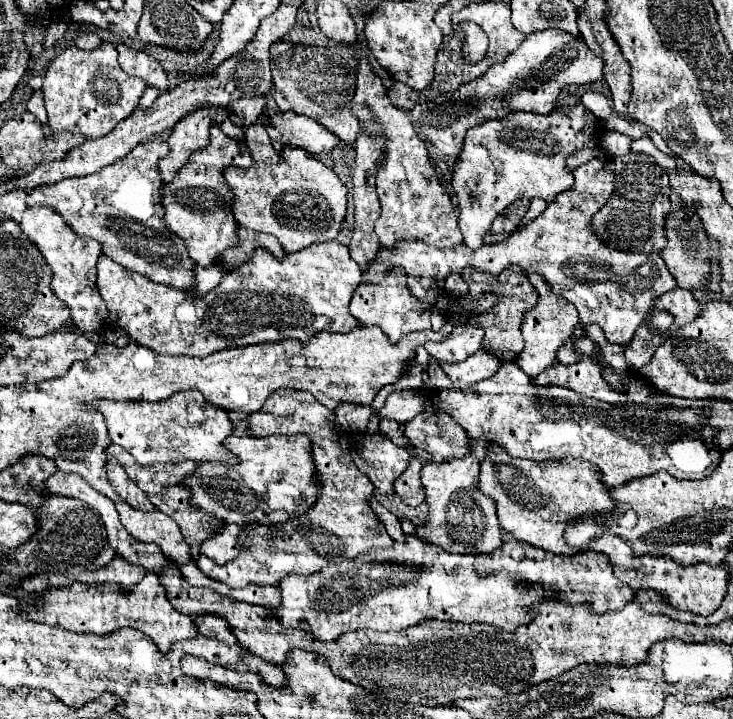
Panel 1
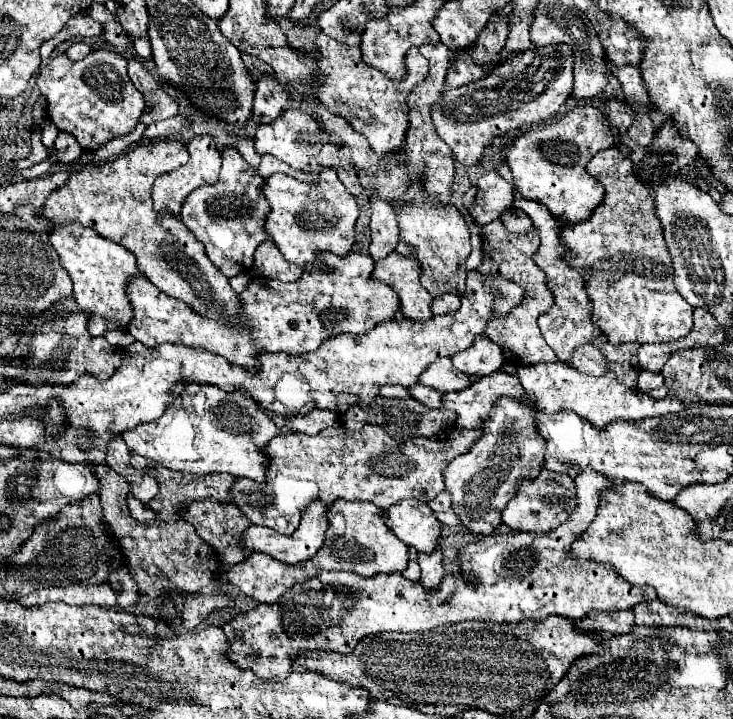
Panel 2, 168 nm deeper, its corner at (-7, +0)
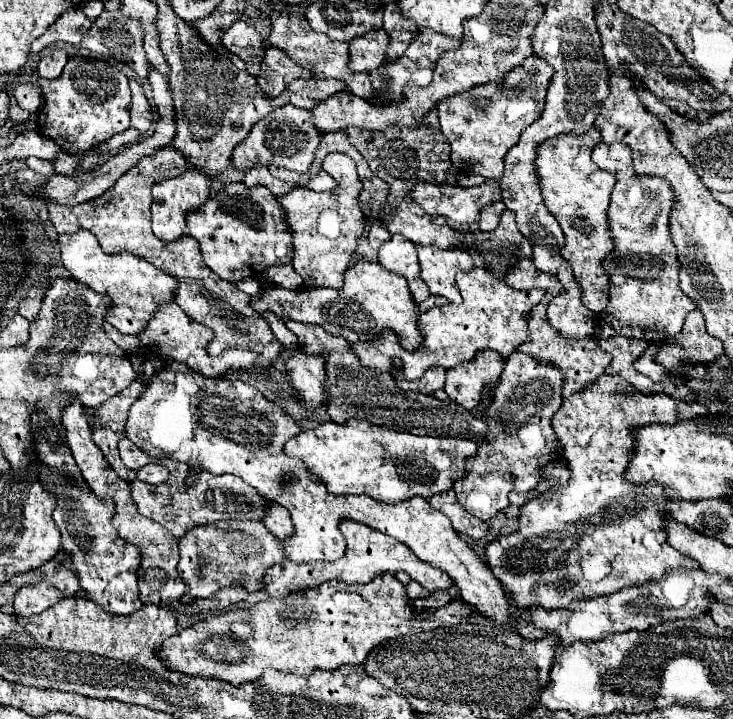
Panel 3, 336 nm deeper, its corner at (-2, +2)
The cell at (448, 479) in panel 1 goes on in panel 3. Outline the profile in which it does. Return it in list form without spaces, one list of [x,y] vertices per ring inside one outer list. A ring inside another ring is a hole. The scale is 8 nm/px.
[[[519,350],[507,358],[507,370],[503,370],[487,414],[487,442],[467,460],[467,476],[455,484],[463,508],[477,518],[491,520],[509,506],[507,492],[527,492],[539,482],[541,468],[559,456],[559,440],[553,434],[551,418],[561,408],[561,402],[561,370],[557,366],[541,366],[537,358],[529,358]]]

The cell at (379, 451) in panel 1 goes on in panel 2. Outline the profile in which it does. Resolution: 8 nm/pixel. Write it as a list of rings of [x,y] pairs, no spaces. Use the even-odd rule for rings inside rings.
[[[366,424],[362,432],[354,432],[354,430],[340,426],[340,428],[326,428],[324,432],[316,436],[292,434],[292,432],[278,434],[274,440],[270,440],[264,446],[264,456],[268,460],[266,480],[258,486],[258,482],[250,478],[236,478],[234,488],[230,488],[230,498],[252,524],[268,526],[280,534],[292,534],[300,524],[300,516],[304,508],[308,508],[308,504],[312,504],[314,500],[320,500],[328,506],[338,498],[368,500],[380,508],[390,508],[390,504],[396,504],[398,500],[404,500],[404,498],[416,498],[416,500],[430,502],[444,490],[442,470],[446,468],[446,464],[454,460],[458,454],[468,452],[470,446],[480,438],[482,428],[484,424],[474,430],[456,426],[448,432],[442,432],[442,436],[418,436],[406,442],[392,440],[376,424]]]

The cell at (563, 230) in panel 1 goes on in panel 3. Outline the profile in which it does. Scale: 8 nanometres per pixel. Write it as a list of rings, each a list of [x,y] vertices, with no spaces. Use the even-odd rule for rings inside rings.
[[[597,144],[593,150],[593,162],[611,174],[617,176],[617,184],[611,192],[611,206],[609,206],[609,226],[611,234],[615,238],[615,250],[605,258],[605,270],[611,276],[609,284],[609,304],[605,312],[609,314],[609,324],[615,328],[621,336],[633,336],[633,338],[645,338],[651,342],[661,342],[665,338],[673,338],[681,332],[685,316],[695,310],[693,300],[685,296],[679,288],[679,268],[681,262],[677,262],[677,250],[671,240],[669,232],[669,214],[675,202],[675,192],[669,186],[667,180],[657,176],[641,176],[633,170],[631,162],[631,150],[625,144]]]

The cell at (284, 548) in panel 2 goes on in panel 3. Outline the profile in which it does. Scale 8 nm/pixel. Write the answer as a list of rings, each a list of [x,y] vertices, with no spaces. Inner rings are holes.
[[[173,362],[169,368],[165,368],[161,374],[155,374],[147,386],[147,390],[141,394],[141,398],[131,406],[129,410],[129,420],[127,420],[127,438],[137,444],[141,450],[145,450],[153,458],[173,458],[181,460],[189,466],[197,466],[201,470],[207,470],[211,474],[233,474],[243,478],[249,486],[253,486],[259,494],[263,494],[267,500],[275,500],[281,506],[285,506],[291,512],[293,524],[295,524],[295,534],[287,540],[281,542],[281,550],[285,552],[287,560],[293,562],[313,562],[313,560],[323,560],[323,562],[335,562],[345,554],[345,540],[339,530],[339,522],[343,520],[353,520],[367,524],[379,532],[385,532],[399,542],[407,544],[417,558],[423,562],[441,568],[447,572],[453,580],[455,586],[459,588],[461,598],[471,604],[475,610],[479,610],[481,616],[495,624],[509,624],[515,626],[517,618],[511,614],[511,604],[501,588],[501,582],[493,576],[489,568],[481,568],[481,558],[477,552],[453,530],[449,518],[429,506],[425,498],[413,496],[409,500],[403,500],[399,504],[385,504],[377,502],[375,498],[369,498],[365,494],[361,496],[335,496],[325,490],[325,484],[321,478],[315,474],[309,474],[305,470],[305,462],[299,458],[289,458],[283,450],[283,444],[289,438],[295,438],[301,432],[299,424],[283,412],[277,404],[269,402],[255,386],[241,382],[241,380],[205,380],[201,374],[193,372],[187,364],[183,362]]]

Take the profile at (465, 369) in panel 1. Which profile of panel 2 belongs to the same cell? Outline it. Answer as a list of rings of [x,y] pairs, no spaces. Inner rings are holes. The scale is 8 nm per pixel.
[[[442,358],[436,360],[434,364],[430,364],[430,368],[426,368],[420,376],[420,384],[424,386],[432,386],[438,392],[446,394],[446,392],[460,392],[462,388],[468,388],[470,384],[476,384],[480,378],[468,378],[462,376],[462,372],[458,372],[458,368],[454,368],[450,358]]]

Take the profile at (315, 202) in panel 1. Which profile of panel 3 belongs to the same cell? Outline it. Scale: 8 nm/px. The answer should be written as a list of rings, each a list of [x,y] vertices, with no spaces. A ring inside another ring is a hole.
[[[327,154],[323,160],[323,170],[337,180],[331,192],[313,192],[309,188],[293,188],[287,196],[279,198],[279,204],[287,212],[287,222],[291,226],[291,236],[295,244],[293,268],[301,274],[307,288],[341,288],[343,274],[357,250],[357,240],[365,230],[365,216],[359,206],[361,182],[357,178],[355,162],[347,154]]]

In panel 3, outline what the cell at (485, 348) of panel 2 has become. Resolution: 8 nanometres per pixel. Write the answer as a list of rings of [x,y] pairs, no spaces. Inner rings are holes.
[[[485,350],[475,356],[475,360],[457,366],[455,370],[447,372],[445,392],[457,404],[461,404],[469,412],[487,412],[487,408],[479,408],[483,400],[485,388],[491,388],[499,382],[503,374],[505,358],[495,350]]]

